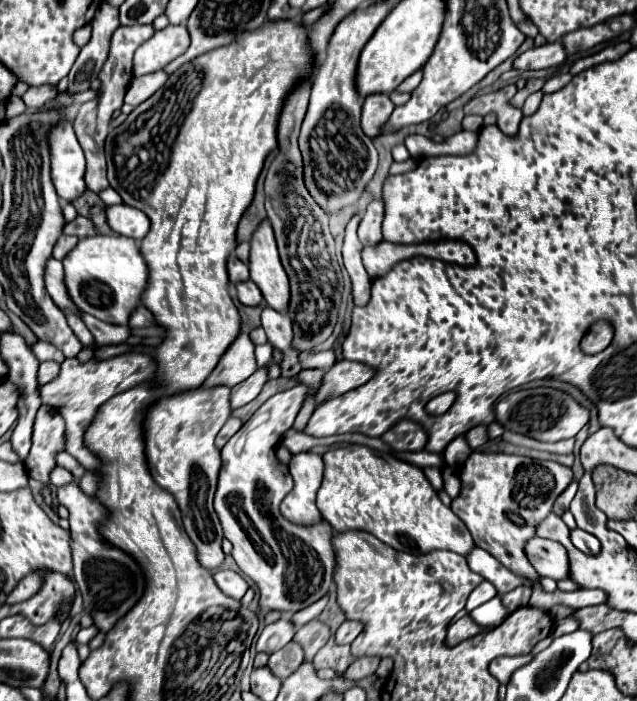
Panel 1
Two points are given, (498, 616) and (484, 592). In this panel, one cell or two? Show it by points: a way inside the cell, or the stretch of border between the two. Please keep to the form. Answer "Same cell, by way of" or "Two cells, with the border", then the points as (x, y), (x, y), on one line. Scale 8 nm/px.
Two cells, with the border (469, 613), (473, 611), (473, 609), (476, 609), (477, 607), (483, 606), (485, 603), (488, 603), (491, 599), (493, 599), (493, 597), (498, 596)

